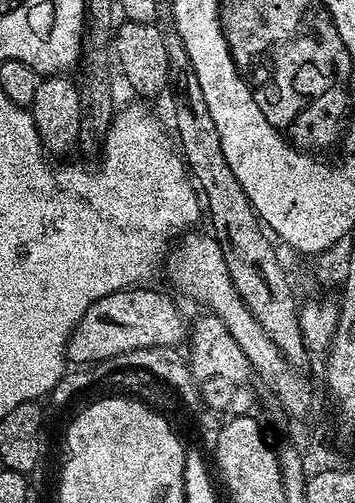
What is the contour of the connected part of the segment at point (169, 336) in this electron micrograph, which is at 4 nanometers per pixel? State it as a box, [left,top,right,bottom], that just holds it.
[66,287,188,367]

